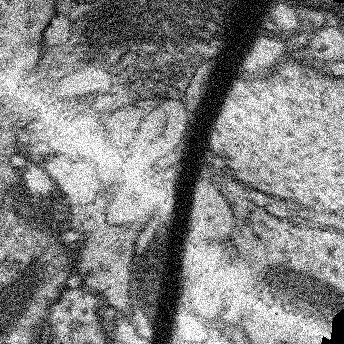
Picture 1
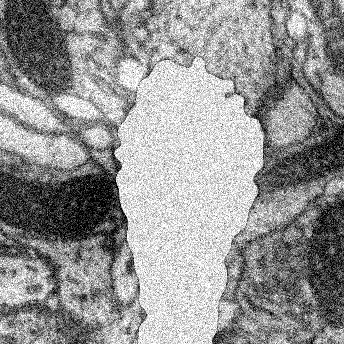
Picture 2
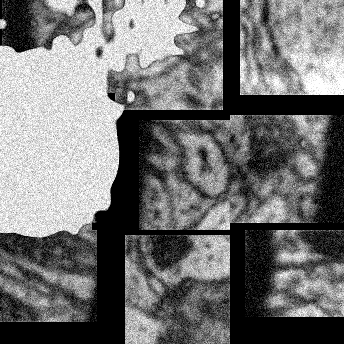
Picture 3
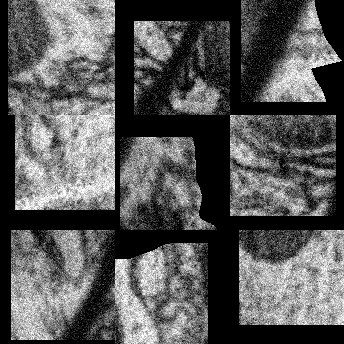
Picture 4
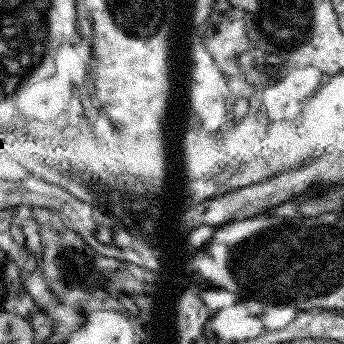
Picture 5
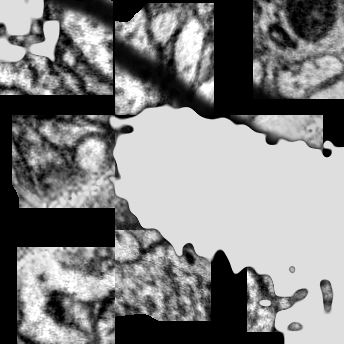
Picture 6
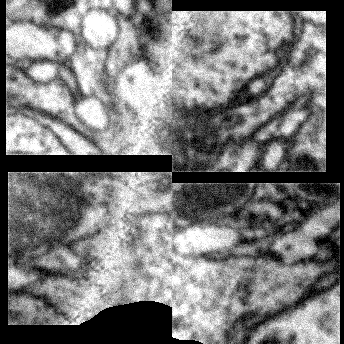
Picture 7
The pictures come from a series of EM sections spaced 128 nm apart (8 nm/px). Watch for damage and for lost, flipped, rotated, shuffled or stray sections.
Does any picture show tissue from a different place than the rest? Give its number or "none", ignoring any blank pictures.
none

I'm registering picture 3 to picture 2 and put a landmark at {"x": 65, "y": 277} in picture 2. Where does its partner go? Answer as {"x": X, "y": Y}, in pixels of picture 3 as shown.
{"x": 138, "y": 244}

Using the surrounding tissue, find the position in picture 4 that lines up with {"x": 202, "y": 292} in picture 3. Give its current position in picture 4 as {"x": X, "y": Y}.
{"x": 79, "y": 80}

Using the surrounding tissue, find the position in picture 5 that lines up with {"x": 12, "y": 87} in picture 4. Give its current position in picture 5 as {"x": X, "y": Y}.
{"x": 291, "y": 307}

